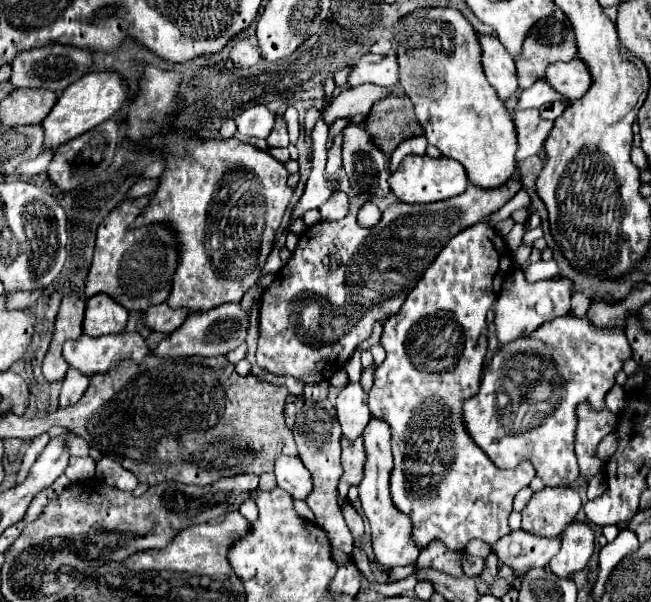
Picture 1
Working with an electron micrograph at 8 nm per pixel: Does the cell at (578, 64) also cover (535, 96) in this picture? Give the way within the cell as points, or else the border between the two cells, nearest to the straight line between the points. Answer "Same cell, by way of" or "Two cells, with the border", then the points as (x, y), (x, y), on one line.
Two cells, with the border (545, 78), (553, 87), (553, 90), (559, 91), (559, 94), (565, 95), (568, 99), (571, 99), (571, 102)

